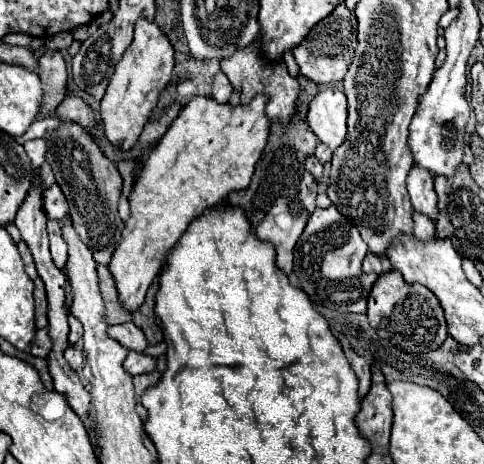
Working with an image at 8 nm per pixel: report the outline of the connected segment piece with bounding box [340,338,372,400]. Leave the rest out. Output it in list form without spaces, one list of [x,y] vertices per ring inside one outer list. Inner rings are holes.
[[[346,338],[340,340],[342,342],[342,348],[344,348],[344,354],[352,366],[352,370],[356,372],[356,378],[358,378],[358,396],[360,400],[368,394],[370,390],[370,384],[372,384],[372,370],[370,370],[370,364],[362,358],[362,356],[356,356],[356,352],[350,348],[350,342]]]

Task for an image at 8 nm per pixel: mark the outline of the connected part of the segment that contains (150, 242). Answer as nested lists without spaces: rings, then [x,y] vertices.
[[[256,96],[250,104],[238,104],[236,108],[232,108],[230,104],[218,104],[214,98],[194,98],[170,124],[168,132],[162,136],[154,152],[150,152],[148,160],[144,162],[144,170],[140,172],[140,178],[134,182],[134,190],[130,196],[132,216],[126,222],[122,240],[118,242],[112,262],[108,264],[118,286],[120,302],[128,310],[134,312],[144,302],[146,290],[166,264],[166,254],[178,244],[188,224],[200,218],[208,208],[222,204],[230,192],[244,190],[250,184],[254,166],[260,160],[270,130],[264,104],[264,96]]]

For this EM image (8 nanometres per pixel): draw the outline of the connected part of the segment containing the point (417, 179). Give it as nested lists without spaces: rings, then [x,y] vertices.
[[[414,166],[408,174],[408,194],[412,198],[412,206],[416,212],[428,216],[430,220],[436,220],[438,210],[438,196],[434,190],[434,178],[428,174],[428,170],[420,170],[420,166]]]

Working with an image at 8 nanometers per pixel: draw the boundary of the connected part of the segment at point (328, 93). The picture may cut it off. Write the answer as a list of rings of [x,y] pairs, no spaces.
[[[326,88],[314,96],[308,110],[308,124],[312,132],[336,150],[346,140],[348,132],[348,110],[346,110],[346,94],[338,88]]]

